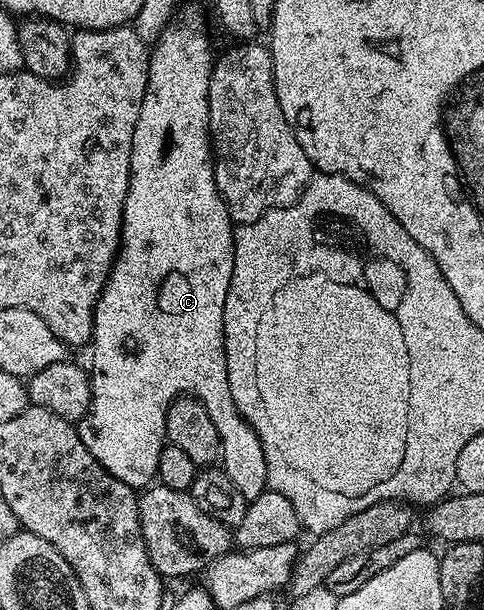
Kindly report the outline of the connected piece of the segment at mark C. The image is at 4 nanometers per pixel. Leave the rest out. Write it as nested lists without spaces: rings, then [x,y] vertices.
[[[177,16],[165,29],[160,32],[150,49],[148,58],[148,82],[146,83],[146,95],[142,99],[142,107],[138,115],[138,123],[134,127],[134,139],[132,140],[132,154],[130,155],[130,175],[128,176],[128,190],[124,200],[120,223],[119,248],[116,258],[112,263],[112,269],[105,279],[104,289],[100,292],[100,298],[96,303],[96,310],[92,319],[92,365],[90,364],[90,400],[88,411],[80,418],[76,425],[76,431],[86,451],[94,455],[94,459],[114,479],[126,483],[134,491],[143,490],[153,484],[158,471],[158,455],[166,444],[164,436],[164,420],[168,414],[168,408],[172,402],[180,397],[194,397],[203,405],[206,415],[214,423],[214,427],[220,436],[220,456],[224,474],[242,491],[246,498],[257,497],[265,492],[268,484],[266,475],[266,455],[262,451],[262,443],[258,435],[250,427],[250,423],[238,411],[238,407],[232,398],[228,372],[226,371],[226,351],[224,350],[224,308],[226,307],[226,291],[230,291],[230,279],[234,271],[234,222],[228,214],[226,203],[216,186],[214,179],[214,167],[212,166],[212,146],[208,136],[208,96],[210,95],[210,75],[214,64],[214,52],[212,53],[212,41],[208,38],[208,29],[200,17]]]

